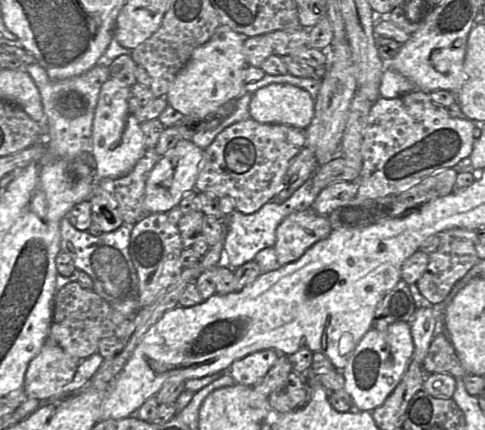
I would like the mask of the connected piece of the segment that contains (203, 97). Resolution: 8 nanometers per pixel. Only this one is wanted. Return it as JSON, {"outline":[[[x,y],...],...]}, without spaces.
{"outline":[[[219,25],[209,41],[197,47],[171,84],[166,100],[175,110],[186,115],[203,116],[244,91],[244,71],[248,66],[244,54],[244,36],[225,25]]]}

